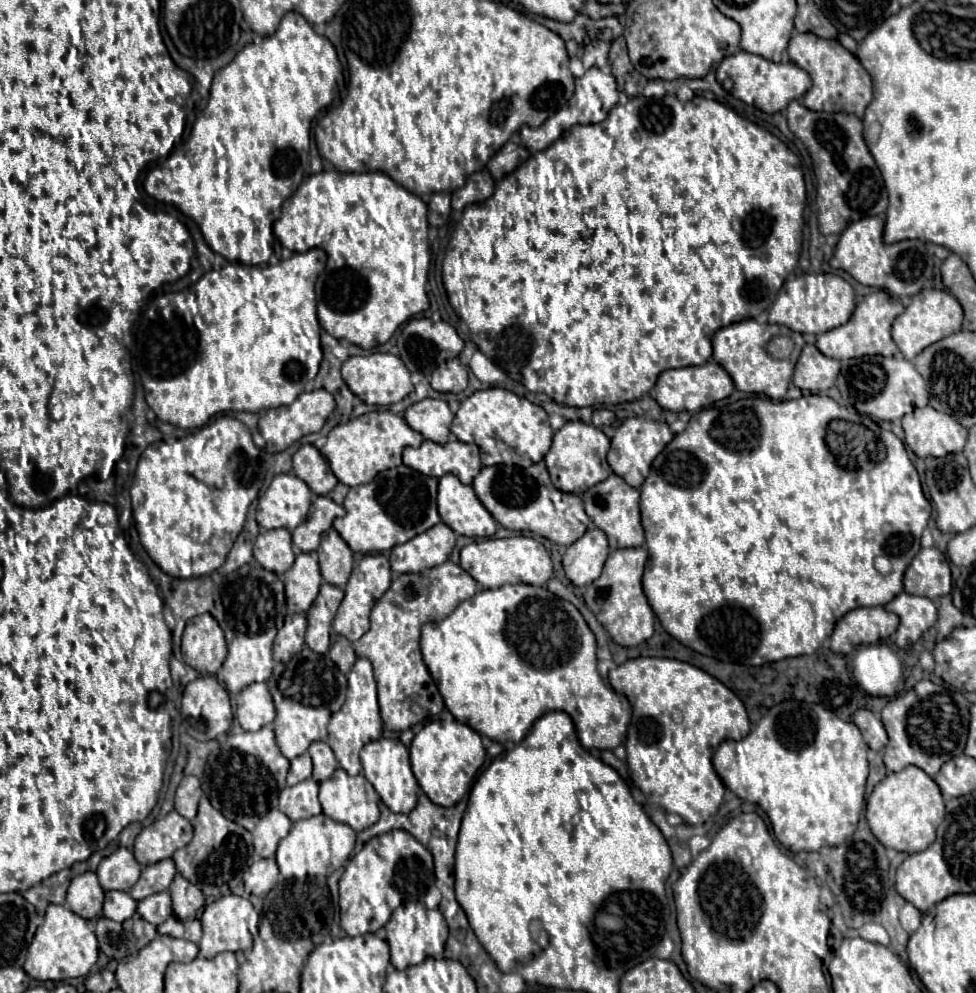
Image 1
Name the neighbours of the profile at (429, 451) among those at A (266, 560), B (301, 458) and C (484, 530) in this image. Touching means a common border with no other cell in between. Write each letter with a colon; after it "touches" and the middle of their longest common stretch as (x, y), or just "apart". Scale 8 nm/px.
A: apart
B: apart
C: touches (455, 477)

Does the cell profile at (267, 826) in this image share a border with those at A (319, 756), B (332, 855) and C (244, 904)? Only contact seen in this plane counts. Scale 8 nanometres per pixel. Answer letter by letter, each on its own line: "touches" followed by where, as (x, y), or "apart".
A: apart
B: touches (285, 836)
C: apart

